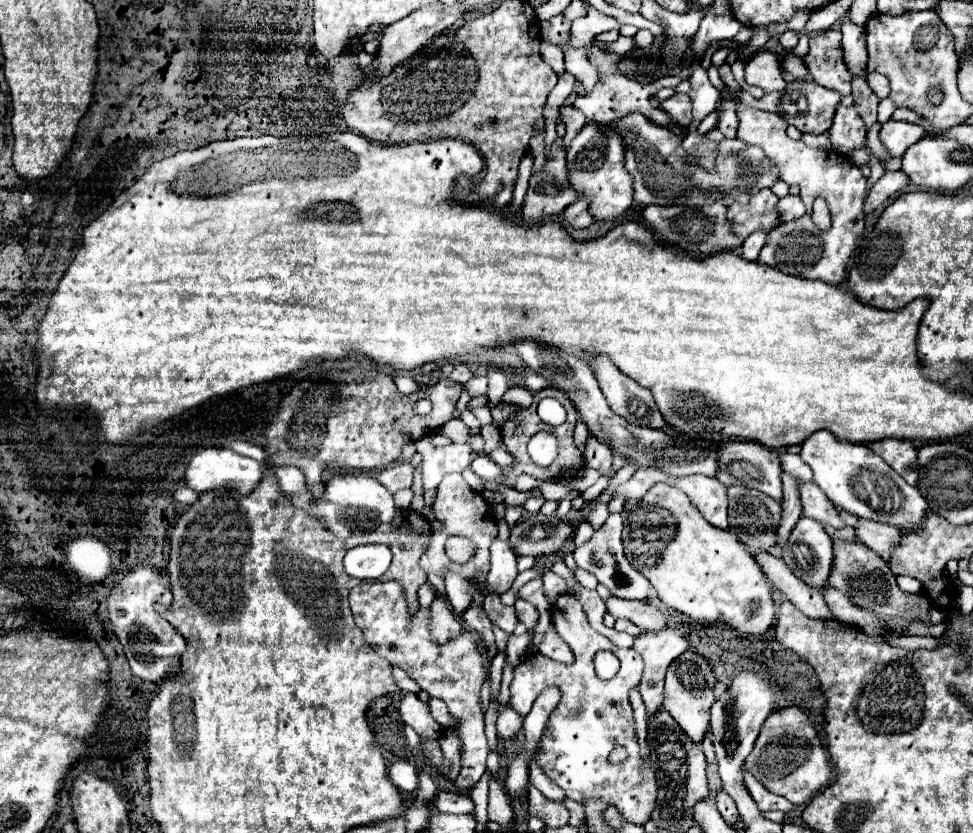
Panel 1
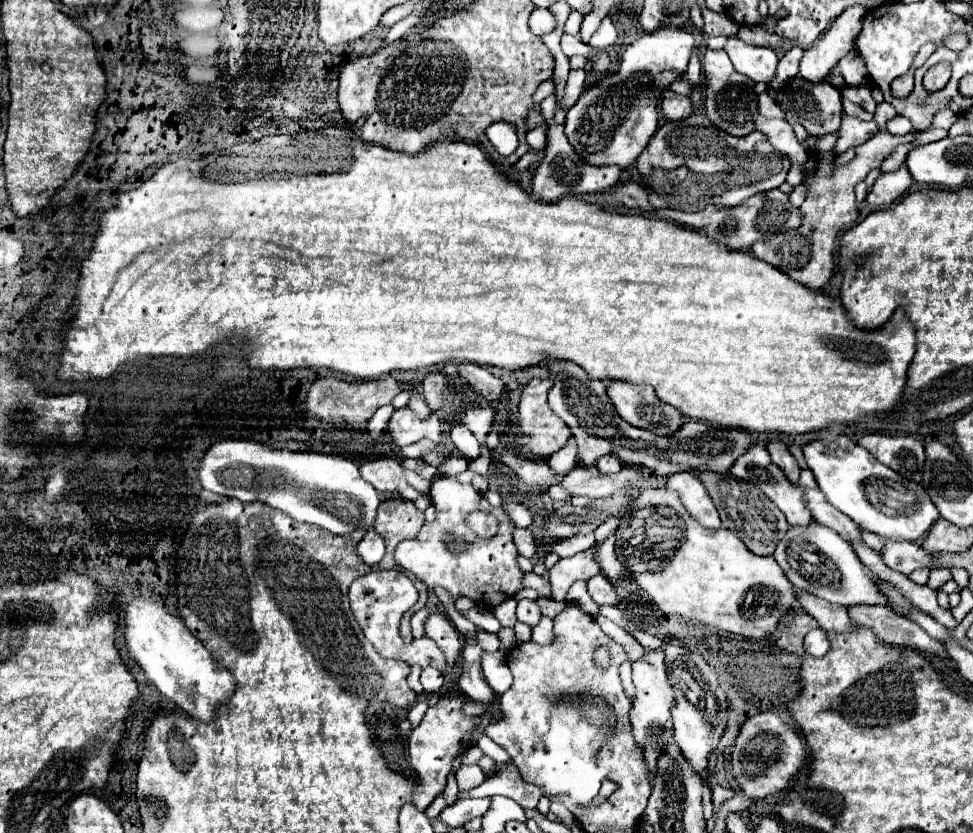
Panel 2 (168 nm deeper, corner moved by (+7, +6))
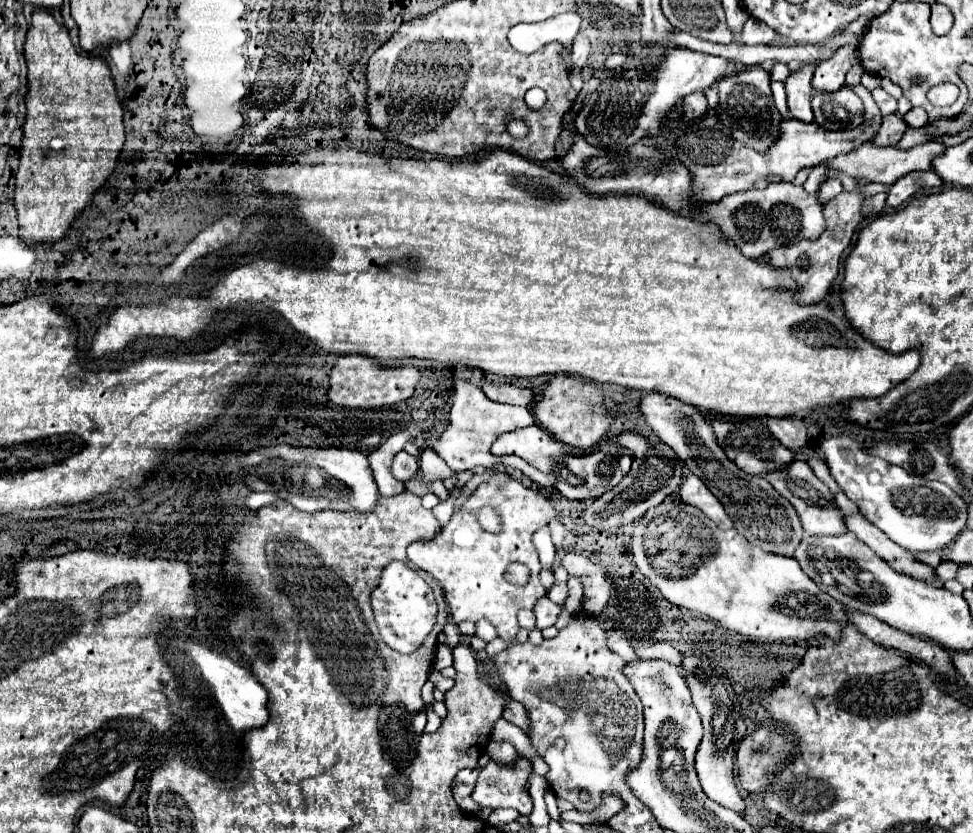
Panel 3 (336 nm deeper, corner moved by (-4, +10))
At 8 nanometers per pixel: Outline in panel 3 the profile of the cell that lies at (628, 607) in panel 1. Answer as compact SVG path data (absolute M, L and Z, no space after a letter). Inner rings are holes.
M566 553L562 557L562 567L568 571L570 577L578 577L582 581L586 613L594 617L600 615L600 607L604 607L614 593L612 583L606 579L602 567L576 553Z

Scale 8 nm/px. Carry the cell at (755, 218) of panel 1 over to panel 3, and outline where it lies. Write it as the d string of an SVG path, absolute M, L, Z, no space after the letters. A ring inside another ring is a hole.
M772 183L762 191L750 189L706 205L702 219L720 225L722 233L726 233L746 257L760 259L778 245L794 245L800 243L800 239L818 239L826 229L822 207L818 193L808 193L804 187L792 183Z

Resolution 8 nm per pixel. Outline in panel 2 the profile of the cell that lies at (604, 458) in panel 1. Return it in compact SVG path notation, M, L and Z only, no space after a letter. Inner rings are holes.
M603 455L601 459L597 459L595 467L597 467L601 473L617 473L617 471L623 467L623 463L621 463L617 457L613 457L613 455Z

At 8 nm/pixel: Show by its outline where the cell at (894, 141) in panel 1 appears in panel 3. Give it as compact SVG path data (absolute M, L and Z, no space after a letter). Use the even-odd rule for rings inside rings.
M912 107L912 109L904 115L904 121L906 121L910 127L918 129L918 127L924 127L924 125L928 123L928 115L926 115L926 111L920 109L920 107Z

